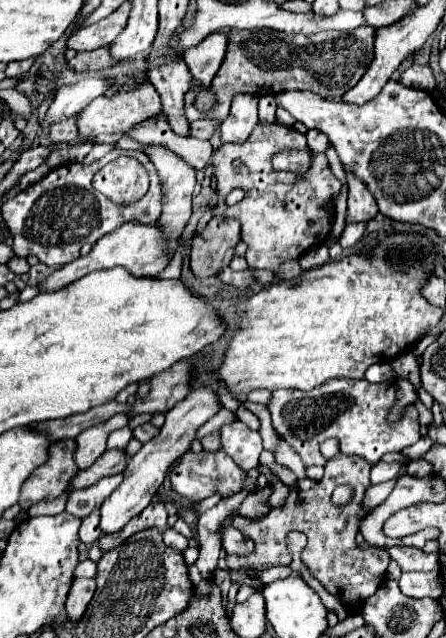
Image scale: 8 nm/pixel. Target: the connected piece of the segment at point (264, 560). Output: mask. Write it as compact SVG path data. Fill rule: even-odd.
M338 453L334 455L324 471L324 477L308 491L300 491L296 487L290 487L290 493L284 501L282 507L276 507L270 511L270 515L266 519L262 519L260 523L250 523L240 515L232 517L232 525L236 529L240 529L246 537L250 537L256 545L252 555L226 555L226 567L230 571L264 571L276 565L290 565L292 563L292 555L288 553L288 549L284 547L286 535L288 531L296 529L306 533L308 537L308 545L302 551L302 563L306 565L306 569L312 573L312 577L316 577L326 591L330 591L334 597L338 597L338 601L350 611L350 613L360 613L362 603L372 597L376 593L376 589L384 583L386 579L386 567L392 561L388 551L378 551L378 549L358 549L356 545L356 533L358 533L358 525L362 523L362 519L370 513L370 509L366 509L364 495L366 489L370 487L370 463L358 455L344 455ZM338 485L352 485L356 489L354 499L350 501L350 505L346 507L334 507L330 501L332 491Z

